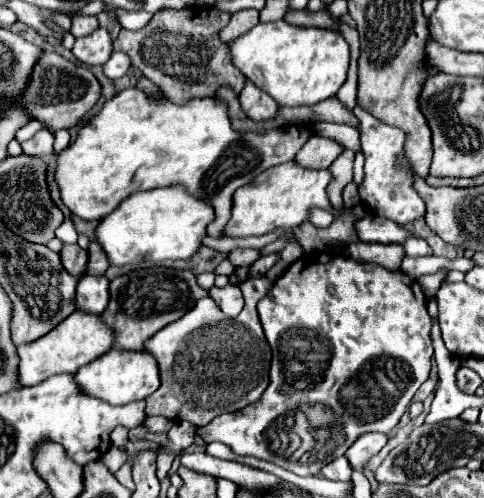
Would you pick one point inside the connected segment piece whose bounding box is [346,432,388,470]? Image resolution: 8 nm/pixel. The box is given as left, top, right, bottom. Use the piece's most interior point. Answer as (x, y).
(368, 445)

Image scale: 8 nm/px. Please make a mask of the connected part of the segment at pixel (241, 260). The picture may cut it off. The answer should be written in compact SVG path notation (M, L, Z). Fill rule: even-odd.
M235 248L229 253L228 260L235 267L250 266L256 260L260 260L260 256L262 252L258 248Z

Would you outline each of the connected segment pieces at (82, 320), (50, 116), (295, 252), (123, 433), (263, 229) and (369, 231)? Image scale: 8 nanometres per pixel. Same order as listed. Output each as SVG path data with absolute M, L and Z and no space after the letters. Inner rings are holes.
M76 310L74 314L70 314L62 324L58 324L52 332L48 332L40 340L26 344L26 346L18 346L20 384L34 386L54 374L64 374L64 372L74 374L84 364L106 354L112 348L112 344L114 344L114 330L108 328L108 324L102 320L102 316Z
M42 52L40 62L34 66L30 86L22 96L22 106L32 114L32 118L48 124L52 130L70 130L84 118L88 110L92 110L100 98L100 92L100 82L88 68L76 66L56 52Z
M291 243L284 250L279 252L281 259L286 262L286 264L291 265L304 253L303 247L298 243Z
M117 426L110 434L112 446L122 448L128 442L129 429L123 426Z
M286 162L274 166L260 176L256 176L250 184L238 188L234 194L232 220L226 226L226 236L230 238L246 238L246 236L262 236L276 228L294 228L308 220L308 210L312 206L330 210L326 188L332 182L332 172L328 168L314 170L302 168L298 162Z
M364 216L356 222L356 232L362 242L380 242L380 244L404 244L406 238L414 236L400 224L392 220L382 220L380 216Z

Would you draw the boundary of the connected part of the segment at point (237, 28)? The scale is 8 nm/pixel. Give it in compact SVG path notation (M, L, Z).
M240 10L234 12L230 22L228 22L228 26L220 32L220 40L224 40L224 42L236 40L236 36L246 34L258 22L260 22L260 12L258 10Z

